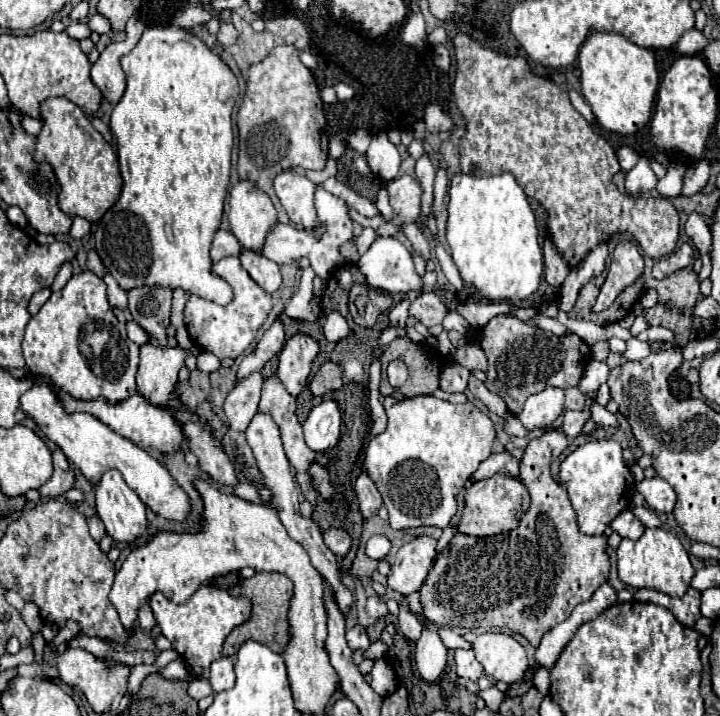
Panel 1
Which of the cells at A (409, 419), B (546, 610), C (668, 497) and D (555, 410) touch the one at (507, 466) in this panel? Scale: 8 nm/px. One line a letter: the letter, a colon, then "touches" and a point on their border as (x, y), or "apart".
A: touches (479, 464)
B: touches (519, 469)
C: apart
D: apart

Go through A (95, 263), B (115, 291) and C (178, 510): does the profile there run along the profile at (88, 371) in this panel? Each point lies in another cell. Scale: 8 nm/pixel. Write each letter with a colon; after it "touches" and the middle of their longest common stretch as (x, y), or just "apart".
A: touches (94, 273)
B: touches (106, 293)
C: touches (45, 376)

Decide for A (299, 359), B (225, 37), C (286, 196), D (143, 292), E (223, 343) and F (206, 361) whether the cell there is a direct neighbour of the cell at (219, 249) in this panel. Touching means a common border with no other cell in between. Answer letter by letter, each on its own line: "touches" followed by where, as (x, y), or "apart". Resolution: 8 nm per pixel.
A: apart
B: apart
C: apart
D: apart
E: touches (224, 257)
F: apart

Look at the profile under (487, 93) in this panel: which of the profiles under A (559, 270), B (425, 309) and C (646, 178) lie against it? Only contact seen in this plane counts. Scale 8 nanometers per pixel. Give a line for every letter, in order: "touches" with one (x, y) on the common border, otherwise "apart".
A: touches (559, 252)
B: apart
C: touches (633, 194)

